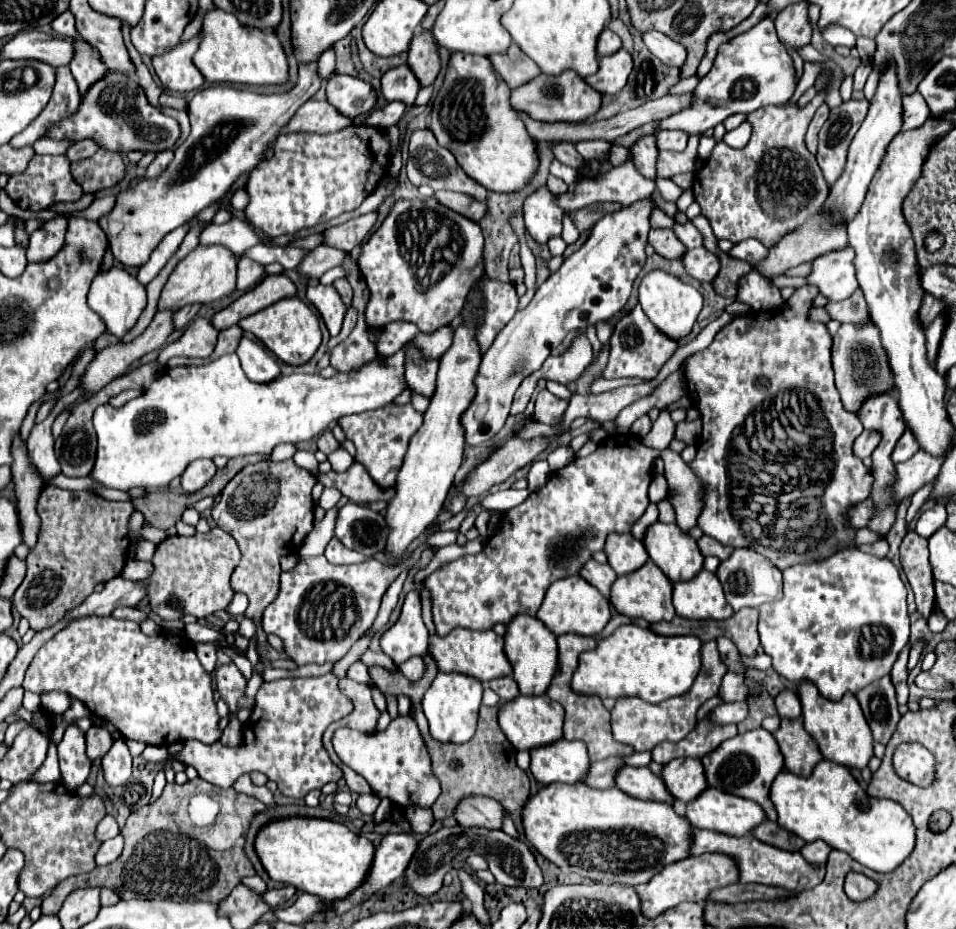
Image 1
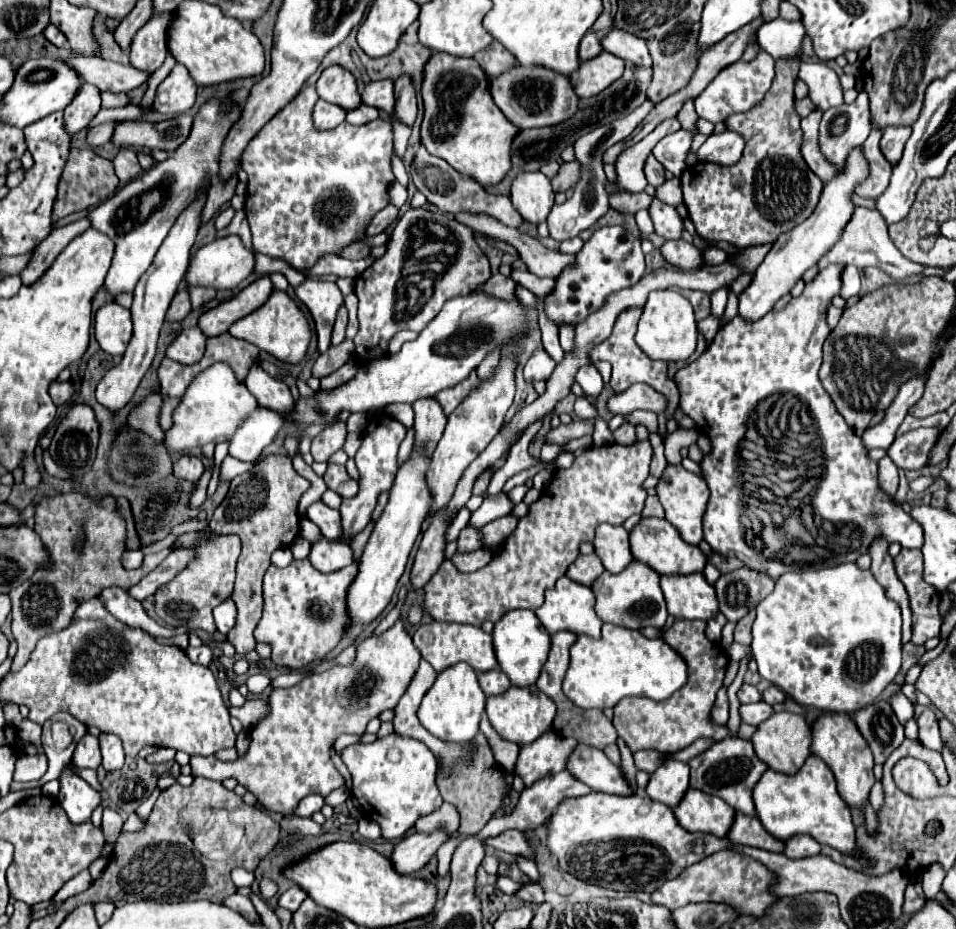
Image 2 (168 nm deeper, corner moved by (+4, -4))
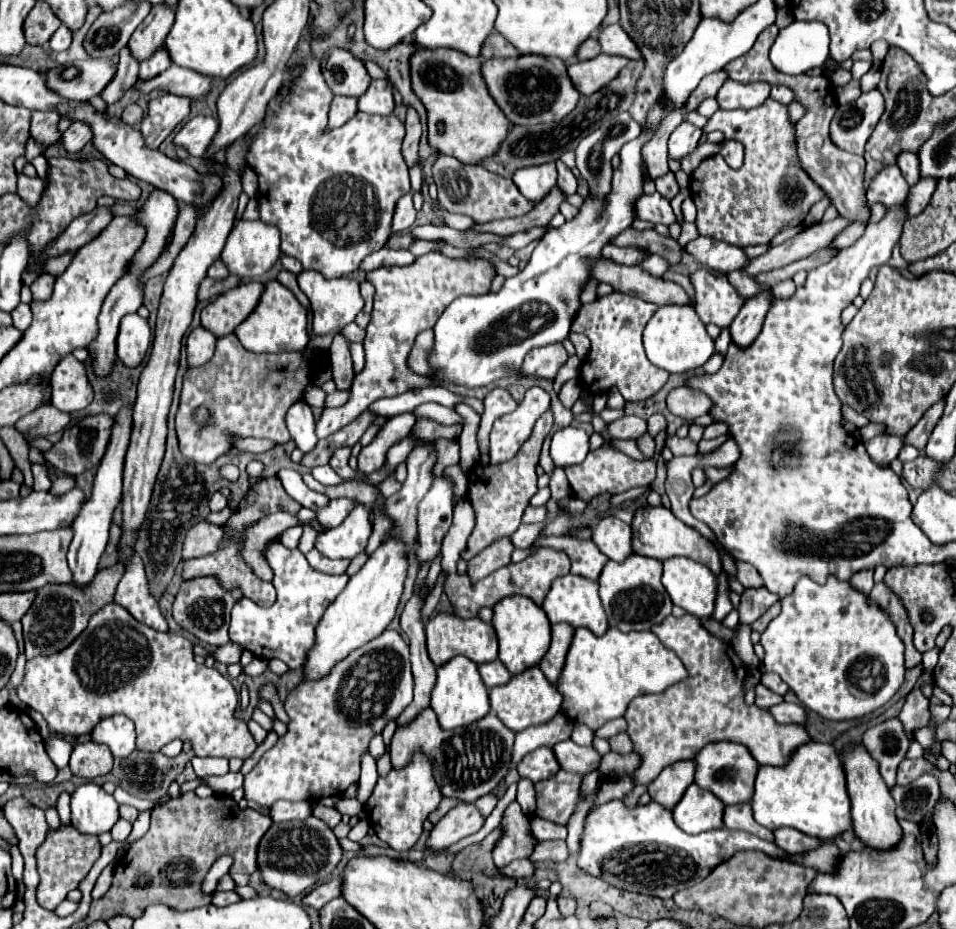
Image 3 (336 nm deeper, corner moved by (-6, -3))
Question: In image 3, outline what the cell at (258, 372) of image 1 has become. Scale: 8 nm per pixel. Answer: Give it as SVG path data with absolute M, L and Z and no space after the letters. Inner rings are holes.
M295 404L289 408L287 428L289 428L291 438L295 440L299 450L303 450L303 452L313 450L313 444L317 444L317 436L313 434L315 418L307 404Z

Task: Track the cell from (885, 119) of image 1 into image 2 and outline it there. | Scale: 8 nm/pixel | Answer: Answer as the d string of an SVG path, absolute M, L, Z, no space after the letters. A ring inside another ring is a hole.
M857 147L847 157L843 171L823 187L821 199L819 199L815 211L811 213L811 217L805 219L803 223L799 223L795 229L779 235L773 249L767 253L763 263L757 267L751 285L739 295L739 315L743 319L757 321L765 313L769 313L773 309L773 305L777 303L777 299L791 291L791 287L803 275L803 271L807 271L811 265L815 265L831 249L831 245L835 245L843 227L847 225L847 221L853 215L853 207L855 207L851 203L853 189L865 177L867 177L867 161L863 159L861 147Z

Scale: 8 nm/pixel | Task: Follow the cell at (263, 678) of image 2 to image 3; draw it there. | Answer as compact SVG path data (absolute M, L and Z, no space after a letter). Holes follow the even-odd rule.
M263 684L261 690L259 690L259 696L271 702L271 706L273 706L273 710L275 710L275 716L277 716L279 720L289 722L285 710L283 710L283 702L281 702L281 698L279 698L279 694L277 694L277 688L275 688L273 684Z

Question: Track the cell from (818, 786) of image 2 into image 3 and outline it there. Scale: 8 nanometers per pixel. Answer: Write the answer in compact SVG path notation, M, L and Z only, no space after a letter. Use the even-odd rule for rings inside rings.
M807 742L793 752L787 766L761 766L751 806L755 820L769 830L789 826L807 836L833 840L851 828L851 802L845 788L845 772L831 744Z

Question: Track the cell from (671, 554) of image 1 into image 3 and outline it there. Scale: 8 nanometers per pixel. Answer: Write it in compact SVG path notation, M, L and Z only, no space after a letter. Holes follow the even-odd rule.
M645 506L645 508L637 510L631 528L633 528L633 552L635 554L649 556L659 562L665 562L665 560L677 558L677 556L685 556L685 558L705 564L713 572L713 576L719 576L723 572L721 558L719 558L715 546L707 538L703 538L695 528L681 522L669 508Z

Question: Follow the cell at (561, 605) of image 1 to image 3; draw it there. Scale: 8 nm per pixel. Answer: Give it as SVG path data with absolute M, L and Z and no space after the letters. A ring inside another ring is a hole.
M567 574L567 576L559 576L553 580L551 590L543 602L543 610L547 614L547 618L551 620L551 624L559 624L559 622L567 622L573 628L589 628L595 636L603 636L607 632L607 614L603 610L601 598L599 598L599 586L593 580L587 578L579 578L575 574Z

